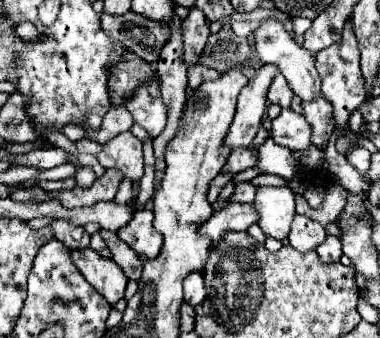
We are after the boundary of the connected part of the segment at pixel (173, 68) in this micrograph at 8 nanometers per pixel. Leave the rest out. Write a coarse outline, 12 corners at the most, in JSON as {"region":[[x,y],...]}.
{"region":[[180,18],[160,52],[156,72],[168,102],[168,124],[154,138],[156,158],[164,158],[170,136],[180,126],[186,104],[186,68]]}

